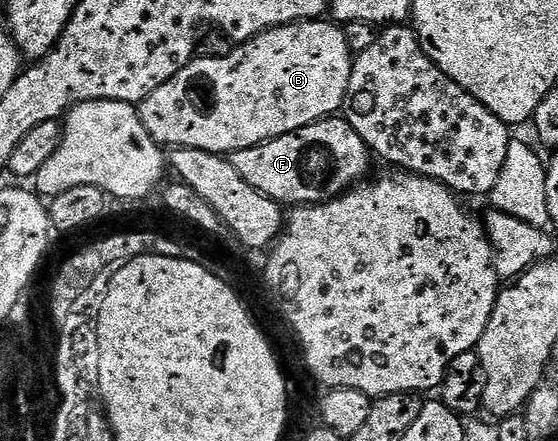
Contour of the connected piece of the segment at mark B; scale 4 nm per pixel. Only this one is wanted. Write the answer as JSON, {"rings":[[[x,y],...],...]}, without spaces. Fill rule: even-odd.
{"rings":[[[308,20],[306,22],[294,22],[284,26],[275,26],[271,30],[261,32],[255,38],[250,38],[247,42],[236,45],[232,54],[227,54],[224,58],[202,58],[196,57],[185,68],[173,76],[157,92],[153,92],[144,102],[138,103],[137,109],[141,116],[141,124],[149,132],[149,136],[164,148],[178,148],[188,146],[204,150],[210,154],[221,154],[230,156],[238,150],[248,150],[254,146],[260,146],[263,142],[273,140],[277,136],[285,136],[289,132],[297,132],[297,128],[305,128],[309,124],[319,122],[322,118],[330,118],[338,115],[344,109],[347,101],[347,89],[349,88],[349,76],[351,75],[351,63],[353,55],[349,44],[345,40],[342,29],[331,20]]]}

